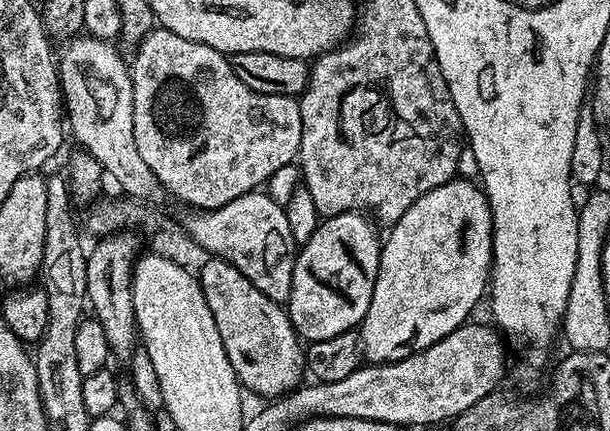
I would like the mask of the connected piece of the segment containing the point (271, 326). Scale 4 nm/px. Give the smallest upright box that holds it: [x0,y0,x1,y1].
[197,256,305,400]

